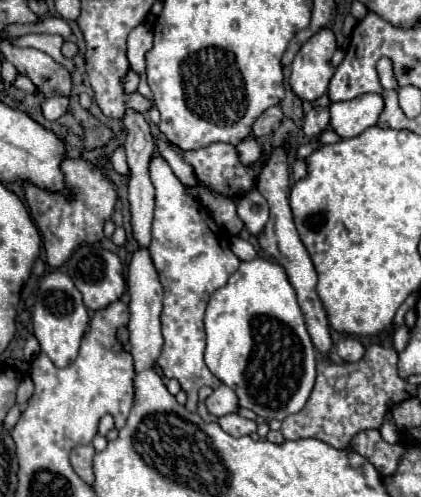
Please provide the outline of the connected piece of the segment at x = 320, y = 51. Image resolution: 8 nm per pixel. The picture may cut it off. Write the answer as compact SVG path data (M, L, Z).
M323 28L315 36L311 36L293 58L289 84L301 100L313 102L327 92L329 80L335 72L335 68L331 66L335 48L337 42L333 30Z

